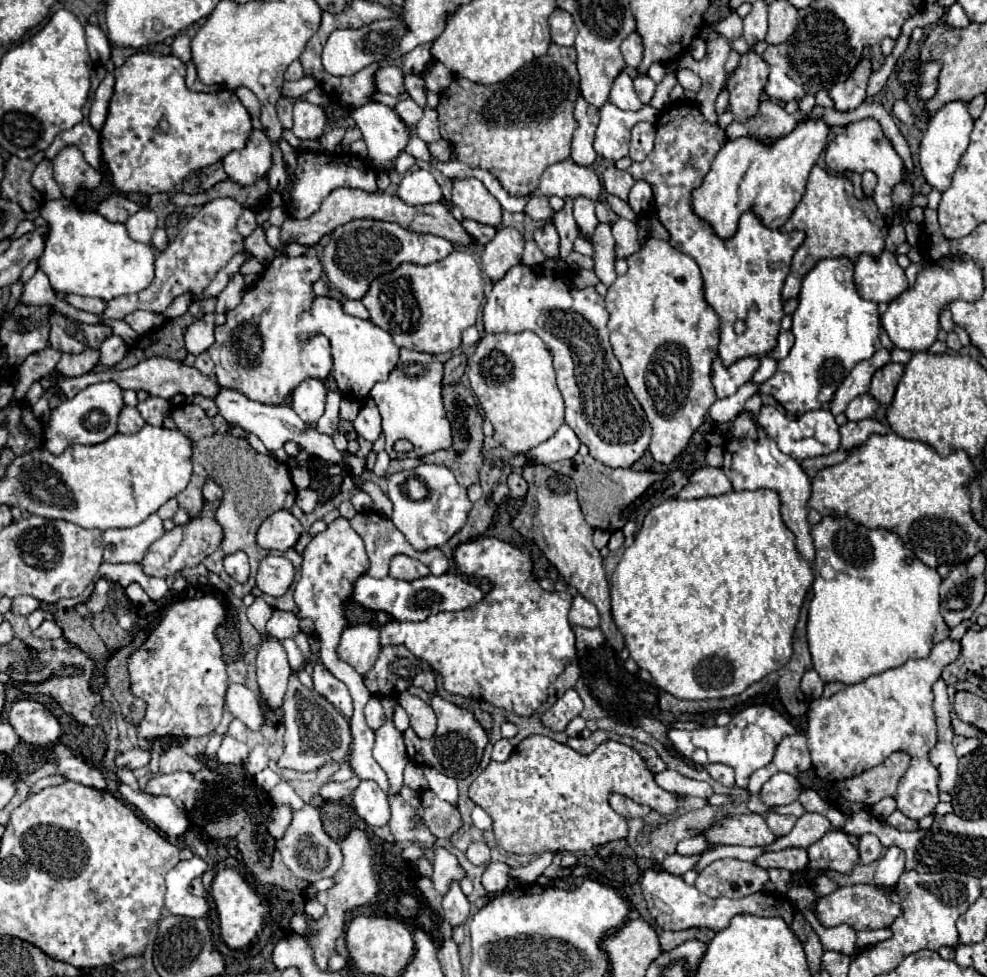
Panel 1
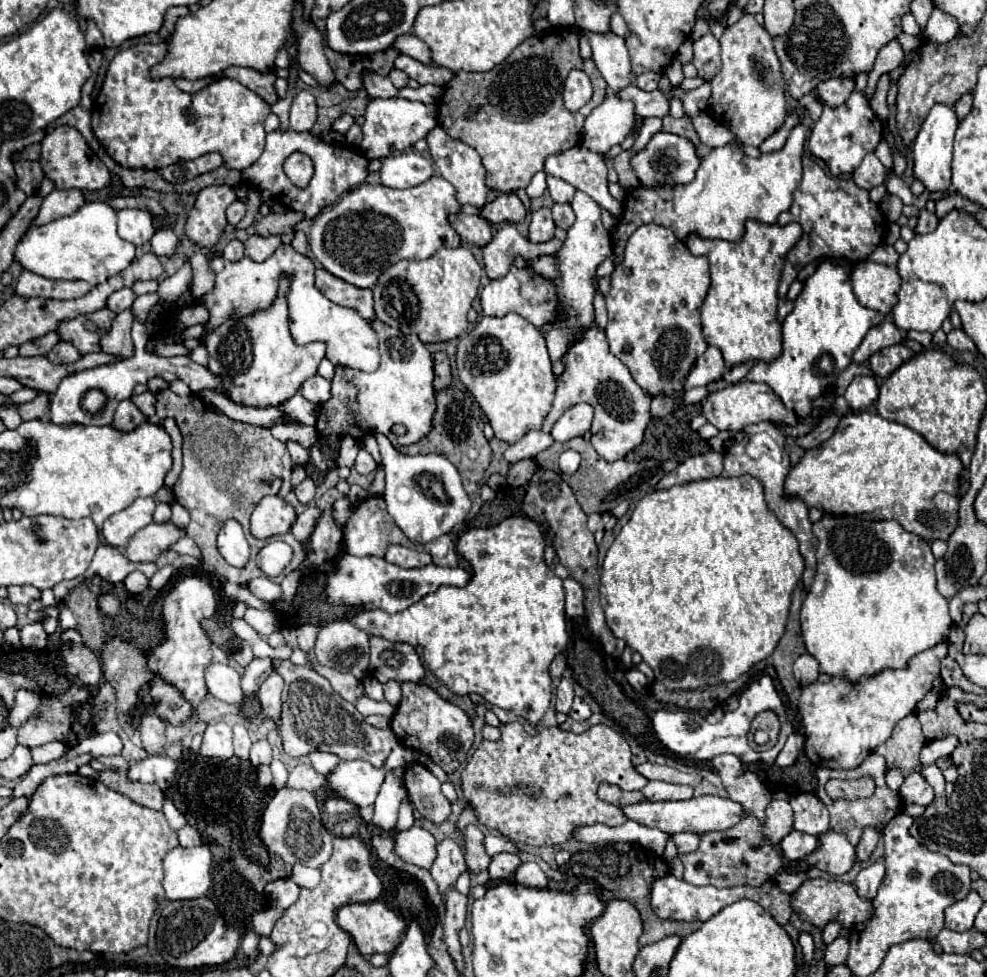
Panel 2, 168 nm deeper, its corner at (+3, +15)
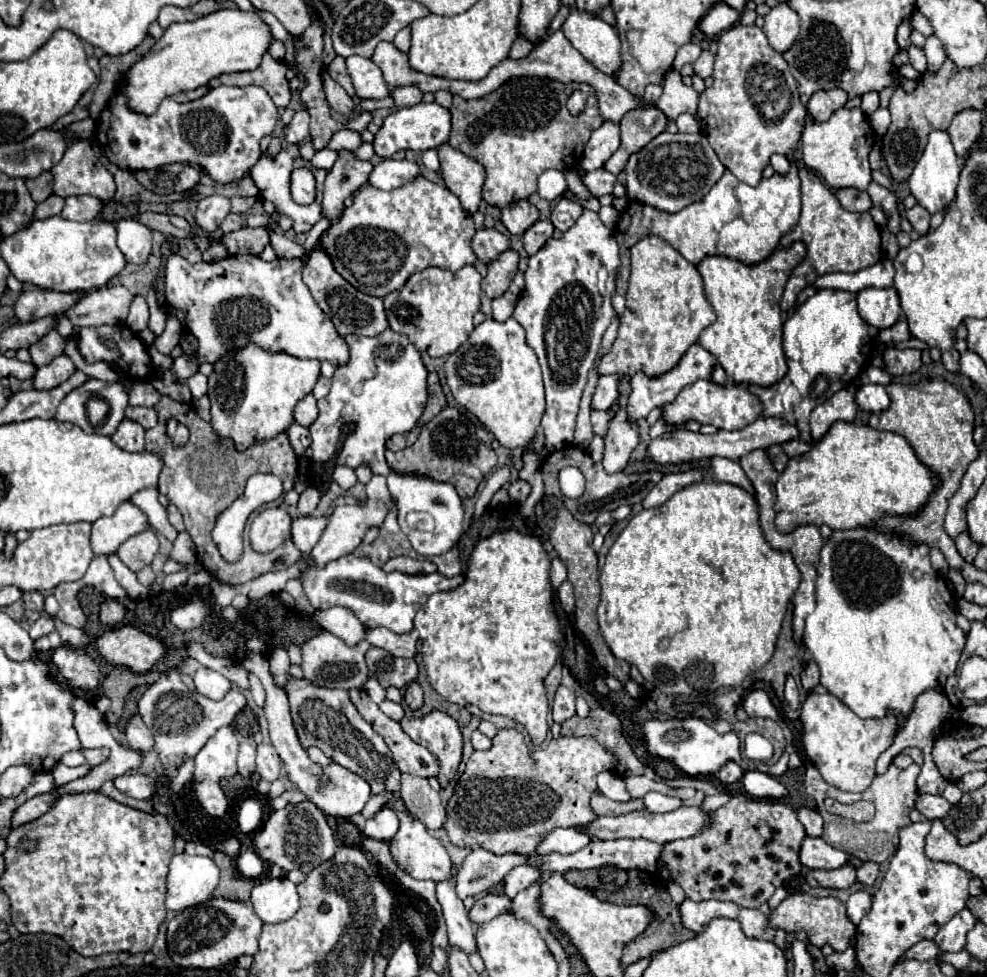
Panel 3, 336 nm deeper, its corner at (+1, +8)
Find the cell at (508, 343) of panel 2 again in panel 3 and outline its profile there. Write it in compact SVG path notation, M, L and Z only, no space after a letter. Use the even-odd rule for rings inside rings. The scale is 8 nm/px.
M486 318L482 324L474 328L474 332L468 336L468 340L448 356L446 364L446 378L448 386L460 406L464 406L468 412L478 416L478 420L496 436L496 440L508 448L524 448L534 434L540 428L544 410L546 410L546 394L544 394L544 382L542 382L542 370L538 364L536 352L526 342L524 328L514 320L496 322L494 318Z

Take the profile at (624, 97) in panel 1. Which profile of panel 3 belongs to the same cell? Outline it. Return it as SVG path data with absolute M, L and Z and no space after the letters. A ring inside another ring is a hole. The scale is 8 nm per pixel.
M572 10L562 24L562 32L570 40L570 44L600 72L608 76L616 76L620 72L622 56L616 28L612 28L598 16Z

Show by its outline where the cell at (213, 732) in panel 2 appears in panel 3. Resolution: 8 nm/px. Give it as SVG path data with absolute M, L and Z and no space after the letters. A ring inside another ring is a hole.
M230 726L220 728L208 742L206 746L196 754L196 768L194 768L194 780L196 780L196 788L194 794L198 798L198 802L202 804L202 808L210 814L210 816L224 816L228 800L220 788L220 780L222 778L230 778L238 772L236 768L236 754L238 754L238 738L234 736L234 730Z

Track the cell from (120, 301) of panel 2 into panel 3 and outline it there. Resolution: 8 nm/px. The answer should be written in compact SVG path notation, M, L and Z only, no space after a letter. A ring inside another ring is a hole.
M104 286L86 294L74 308L66 310L64 316L76 326L104 326L122 324L128 316L134 294L124 286Z

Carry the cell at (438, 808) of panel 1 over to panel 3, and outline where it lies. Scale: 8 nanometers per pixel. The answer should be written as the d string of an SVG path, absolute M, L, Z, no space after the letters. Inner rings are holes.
M402 774L402 800L408 812L418 818L426 828L438 830L446 822L446 810L440 802L440 794L430 788L426 778Z

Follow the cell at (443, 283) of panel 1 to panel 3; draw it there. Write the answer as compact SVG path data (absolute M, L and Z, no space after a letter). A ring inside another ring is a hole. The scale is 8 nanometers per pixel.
M464 266L458 272L442 270L442 268L426 268L422 272L416 272L406 280L406 284L400 290L390 292L384 298L388 324L390 324L390 328L394 332L408 336L408 340L420 352L428 352L430 356L452 354L470 336L470 332L474 330L472 316L480 310L480 294L482 294L480 284L482 284L482 276L474 266Z

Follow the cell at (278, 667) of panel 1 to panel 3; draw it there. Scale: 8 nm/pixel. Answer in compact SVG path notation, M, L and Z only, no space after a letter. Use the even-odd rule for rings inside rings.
M248 654L246 660L242 662L242 666L250 672L254 672L264 690L266 690L266 704L264 704L264 716L268 720L268 726L270 726L270 738L272 738L272 746L276 748L278 756L282 758L282 762L286 764L288 772L290 772L290 780L296 784L298 790L302 790L308 800L312 800L324 814L328 816L338 816L338 818L350 818L358 812L362 812L362 808L366 806L366 802L370 800L372 796L372 790L370 790L370 784L360 778L358 774L342 768L340 764L332 762L328 768L320 768L316 766L310 758L308 758L308 752L300 746L298 742L298 736L296 736L296 730L294 730L294 724L292 724L292 718L290 718L290 708L288 708L288 698L286 698L286 692L282 688L278 688L270 676L270 670L268 670L268 660L260 654Z

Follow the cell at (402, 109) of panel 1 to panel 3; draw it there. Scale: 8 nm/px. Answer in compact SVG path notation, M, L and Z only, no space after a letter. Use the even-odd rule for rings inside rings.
M350 56L346 58L346 68L352 78L352 84L356 88L358 98L376 98L382 100L390 96L390 88L380 72L380 68L362 56Z

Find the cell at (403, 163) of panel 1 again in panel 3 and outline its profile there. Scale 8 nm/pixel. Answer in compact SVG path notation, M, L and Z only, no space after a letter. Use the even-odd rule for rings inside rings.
M436 150L422 152L422 162L424 162L426 168L430 168L434 172L440 172L440 162L438 162L438 152Z

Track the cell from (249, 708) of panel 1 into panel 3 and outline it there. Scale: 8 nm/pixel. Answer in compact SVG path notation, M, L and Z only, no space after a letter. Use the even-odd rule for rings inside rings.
M200 668L194 674L194 684L202 696L208 696L212 700L222 700L232 688L232 682L228 678L210 668Z

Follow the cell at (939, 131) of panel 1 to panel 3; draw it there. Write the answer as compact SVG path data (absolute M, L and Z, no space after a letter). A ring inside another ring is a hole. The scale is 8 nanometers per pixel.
M932 130L928 136L928 144L924 148L922 158L916 162L912 176L908 178L908 186L912 196L918 200L920 206L924 206L930 214L942 212L956 196L956 186L960 178L960 162L954 152L952 140L946 130Z

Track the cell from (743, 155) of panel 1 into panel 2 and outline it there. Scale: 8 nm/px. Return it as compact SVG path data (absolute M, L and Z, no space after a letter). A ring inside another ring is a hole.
M796 125L784 145L784 149L762 155L760 159L750 159L744 153L736 151L736 145L724 145L722 149L712 149L710 155L702 157L702 165L696 171L696 179L690 185L660 185L654 189L648 187L636 187L632 191L628 191L626 199L624 199L624 213L622 219L618 219L616 227L612 229L612 241L614 241L614 265L620 265L622 257L624 257L624 247L628 237L634 233L634 229L638 229L640 225L646 223L656 223L656 225L664 225L668 229L672 229L672 233L676 233L676 237L680 241L686 241L686 237L690 233L696 233L704 239L724 239L724 241L740 241L742 231L744 231L744 223L748 219L754 219L758 223L776 223L778 215L782 211L788 211L792 205L792 193L798 187L800 179L802 179L802 151L804 151L804 141L808 135L808 127L804 125Z

